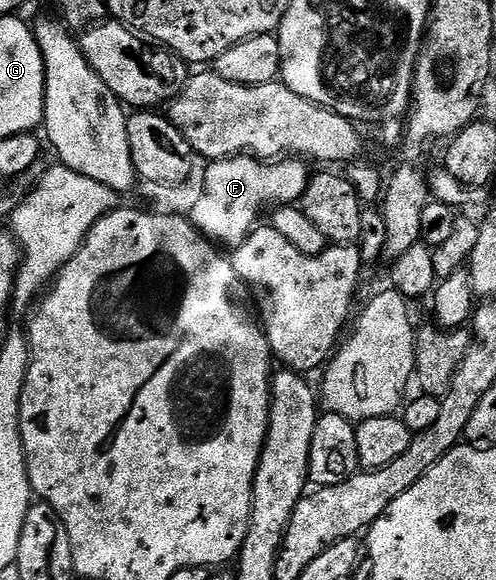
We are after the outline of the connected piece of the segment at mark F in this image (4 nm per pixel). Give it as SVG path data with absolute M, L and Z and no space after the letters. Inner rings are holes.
M250 154L233 155L228 159L210 162L205 171L205 188L193 203L193 226L206 239L222 248L238 247L253 232L253 228L258 226L260 219L257 218L264 207L287 207L300 200L311 178L311 171L304 165L306 164L297 157L262 161Z

